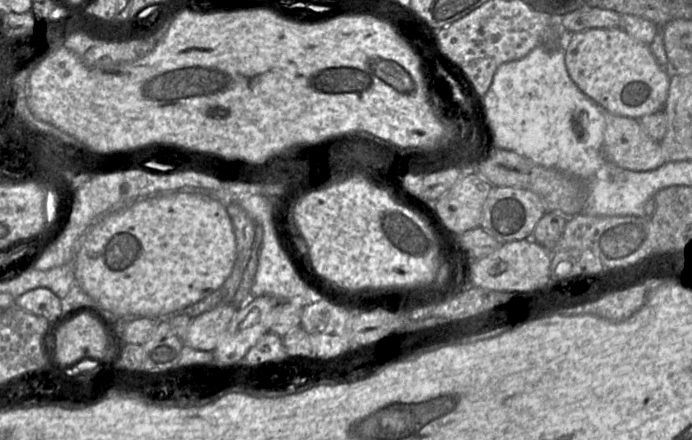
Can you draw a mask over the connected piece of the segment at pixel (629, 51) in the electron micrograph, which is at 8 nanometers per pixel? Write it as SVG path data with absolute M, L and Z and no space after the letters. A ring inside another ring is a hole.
M620 27L572 33L565 50L565 64L579 89L610 113L640 119L664 108L669 74L657 63L649 45L634 39Z

